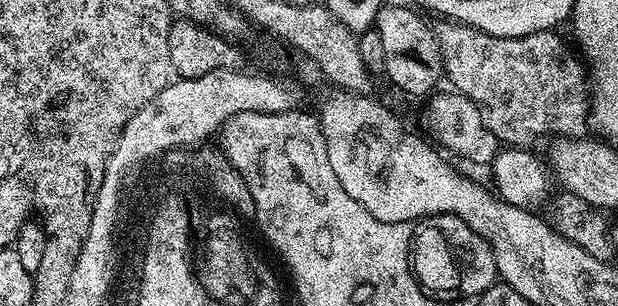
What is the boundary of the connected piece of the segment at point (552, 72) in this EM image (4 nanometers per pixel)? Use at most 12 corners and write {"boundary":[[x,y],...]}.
{"boundary":[[434,23],[443,73],[504,147],[589,130],[555,30]]}

